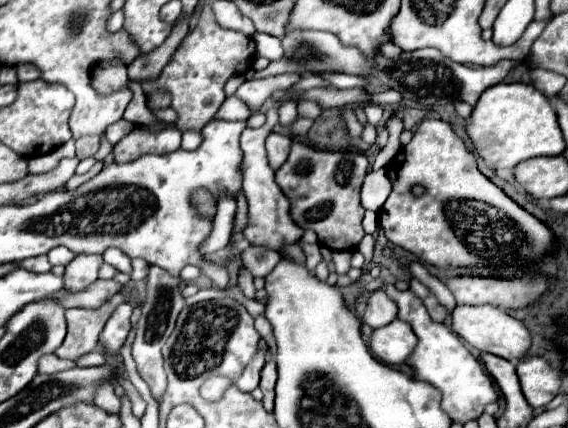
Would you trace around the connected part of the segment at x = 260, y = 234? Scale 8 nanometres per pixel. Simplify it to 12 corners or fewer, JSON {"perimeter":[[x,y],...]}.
{"perimeter":[[279,103],[263,127],[241,133],[243,191],[251,245],[281,253],[303,229],[275,183],[265,139]]}

